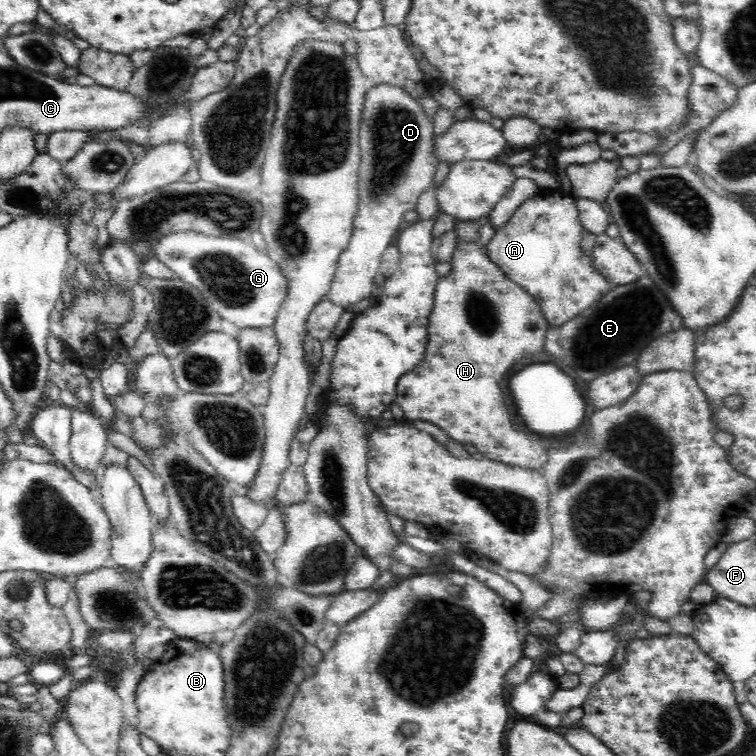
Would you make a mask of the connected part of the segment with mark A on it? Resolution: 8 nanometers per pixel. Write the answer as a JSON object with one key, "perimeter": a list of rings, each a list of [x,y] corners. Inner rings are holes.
{"perimeter":[[[559,189],[542,190],[497,230],[486,246],[487,254],[506,277],[534,298],[549,326],[560,326],[594,306],[613,286],[594,267],[593,257],[584,254],[580,240],[585,233],[573,196]]]}

